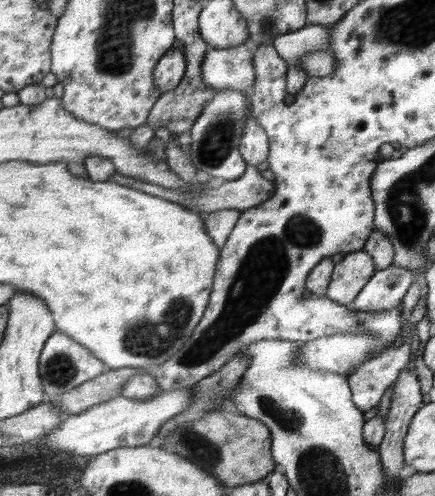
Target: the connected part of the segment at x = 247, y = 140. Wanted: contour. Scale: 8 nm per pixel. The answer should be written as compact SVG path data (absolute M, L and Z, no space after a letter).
M247 118L240 144L240 153L249 165L258 166L268 161L270 155L270 141L263 128L255 123L255 118Z

